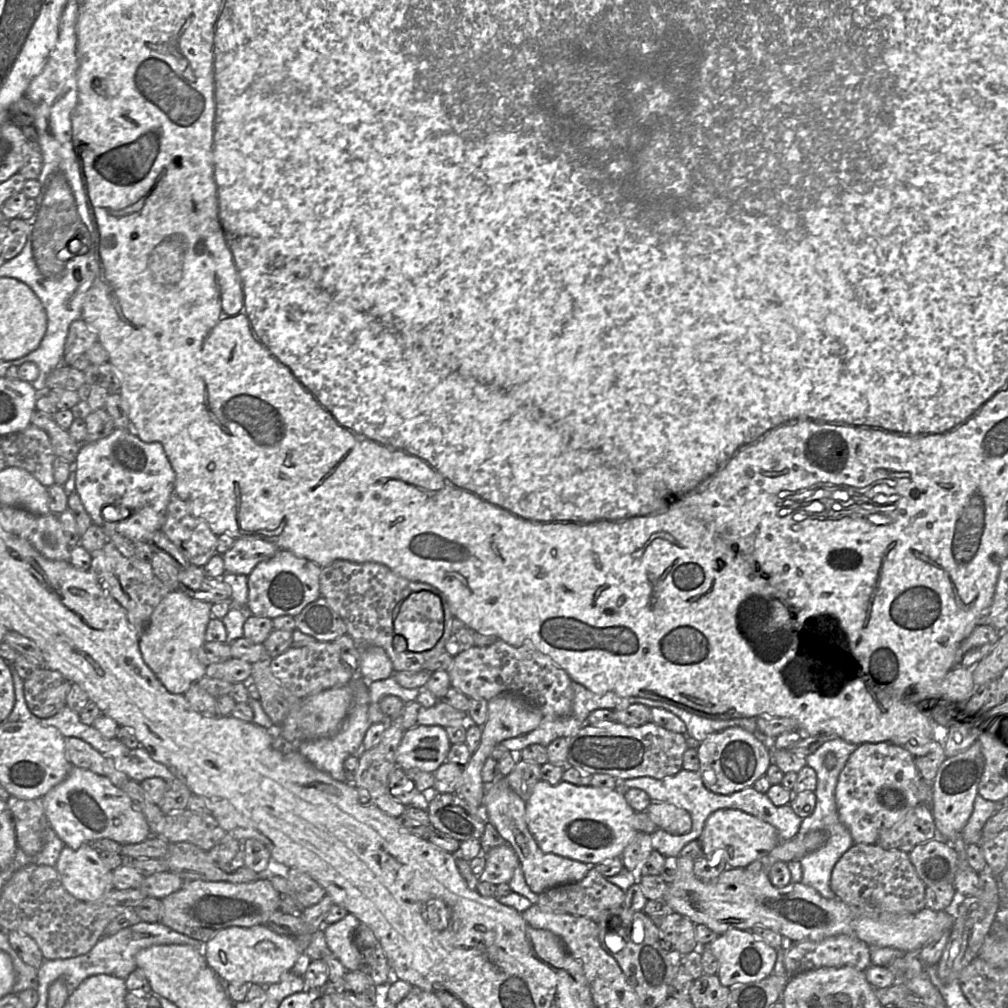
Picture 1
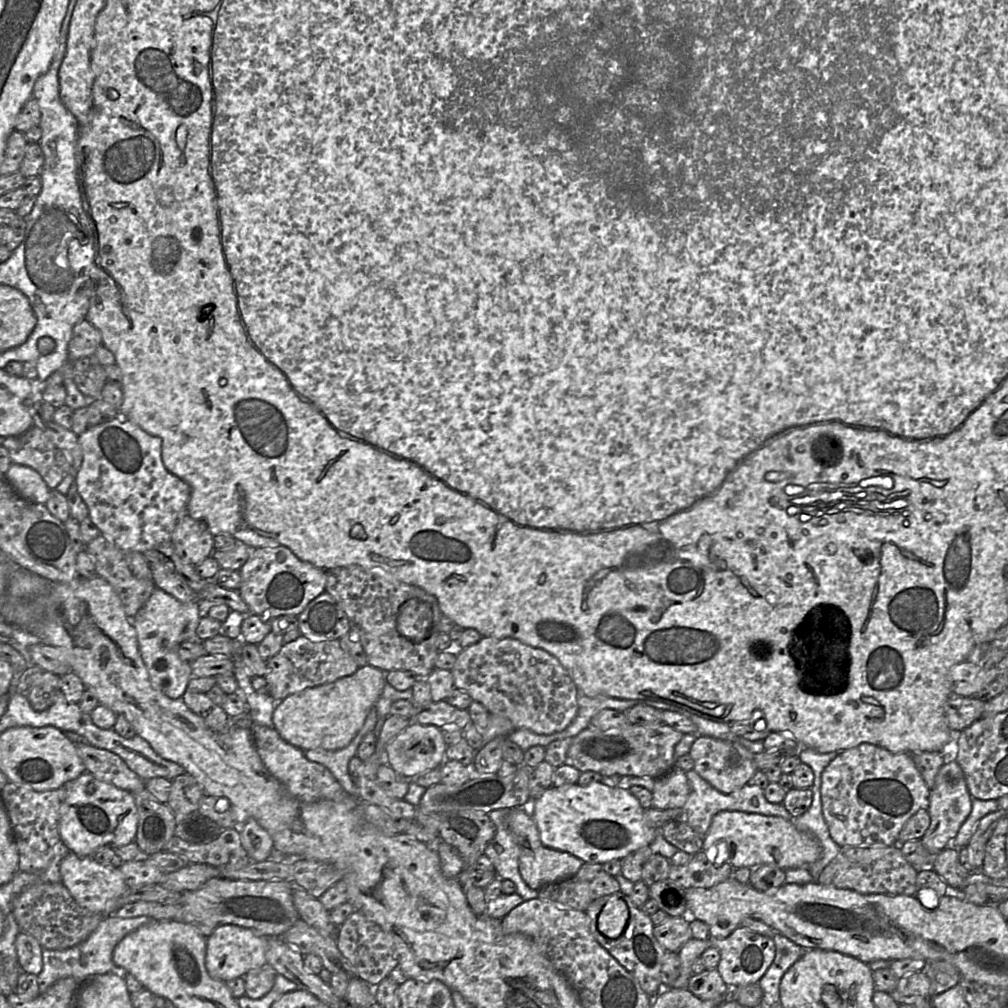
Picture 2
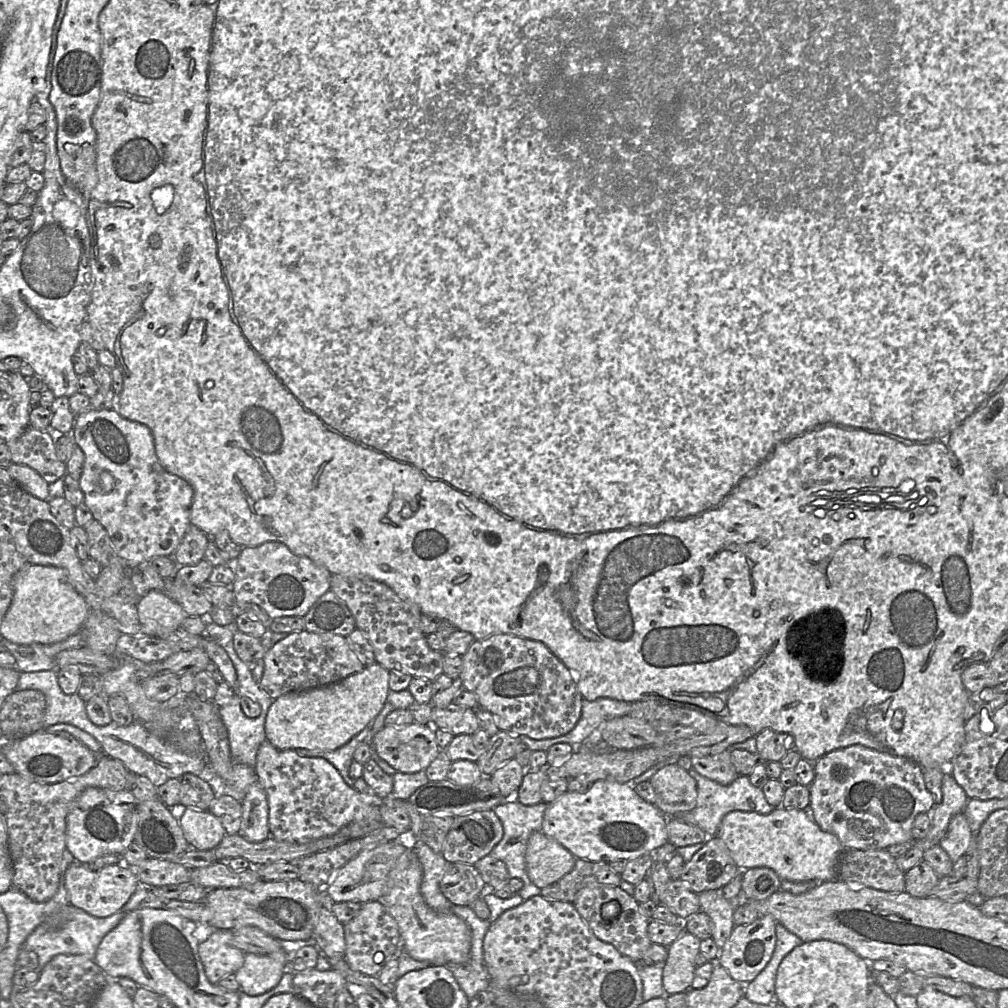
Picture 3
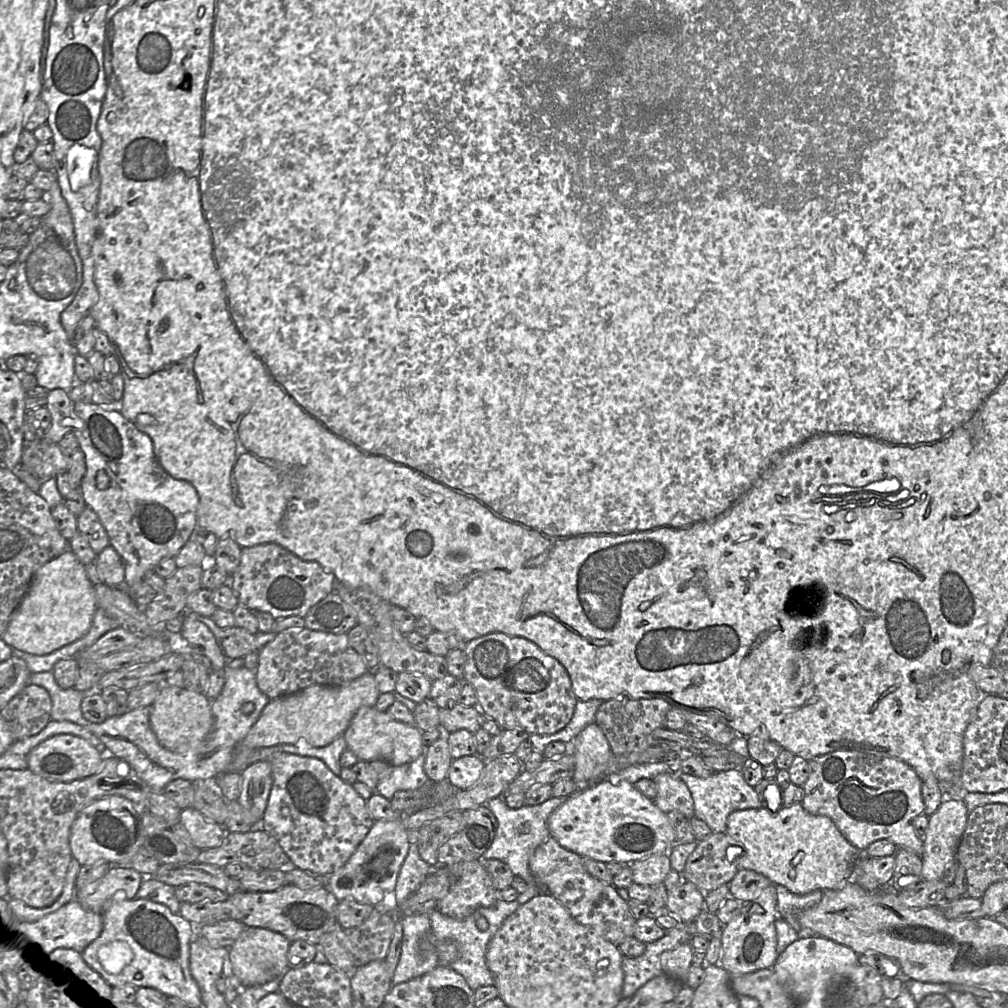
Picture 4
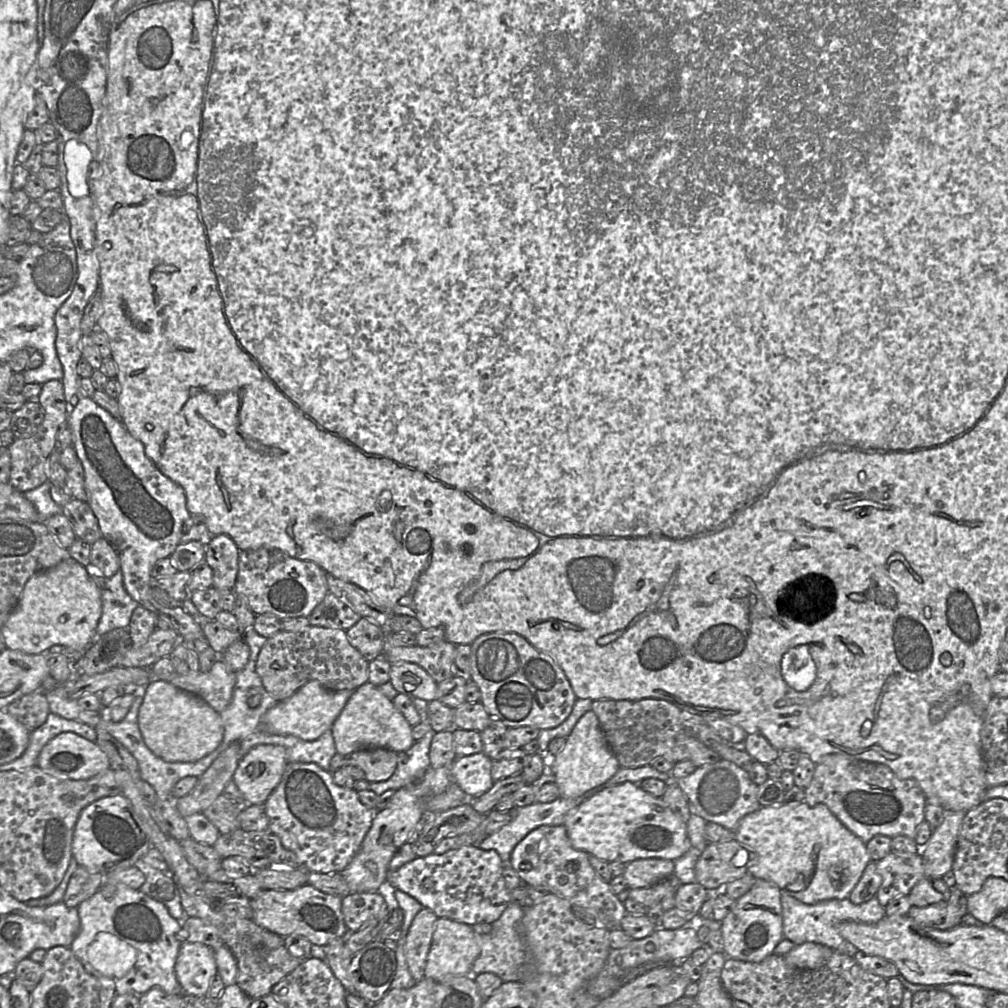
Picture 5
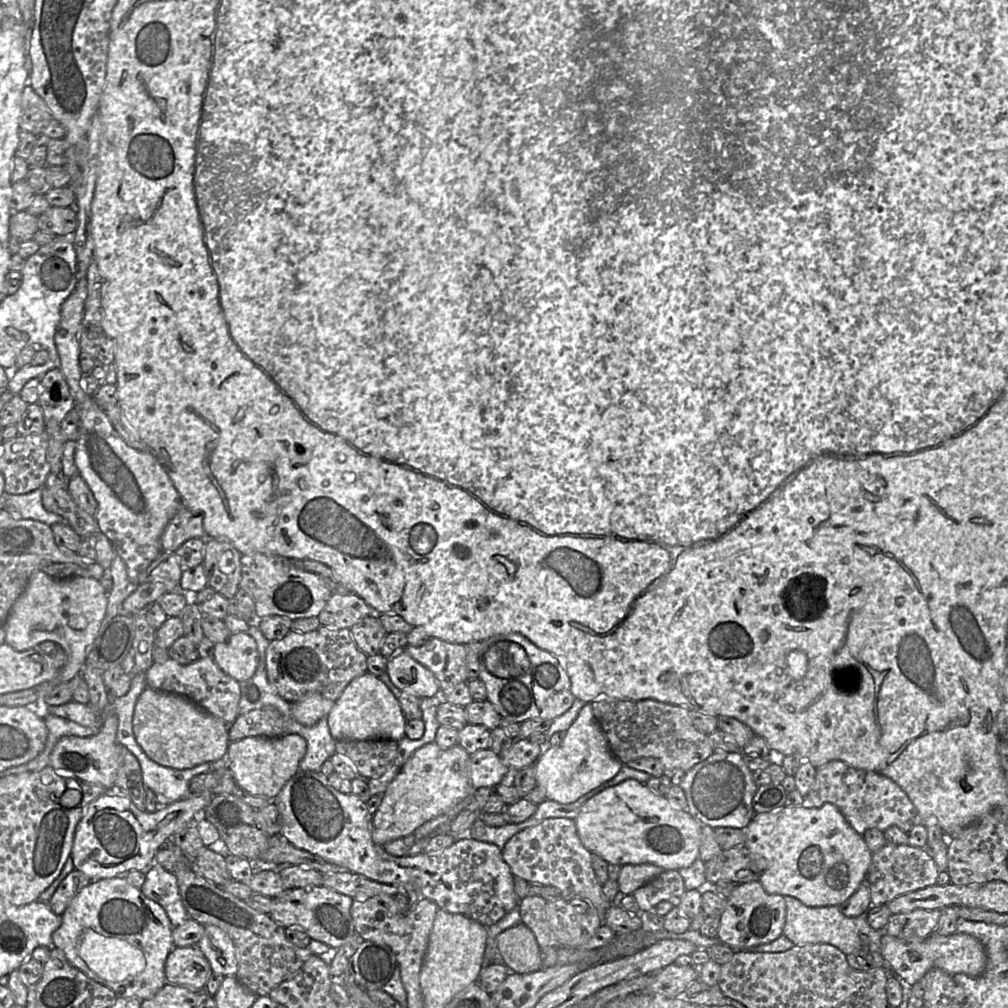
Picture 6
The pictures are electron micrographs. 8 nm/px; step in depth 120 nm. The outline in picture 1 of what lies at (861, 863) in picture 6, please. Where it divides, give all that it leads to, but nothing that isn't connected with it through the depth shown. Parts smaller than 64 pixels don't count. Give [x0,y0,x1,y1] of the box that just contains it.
[697,809,779,868]

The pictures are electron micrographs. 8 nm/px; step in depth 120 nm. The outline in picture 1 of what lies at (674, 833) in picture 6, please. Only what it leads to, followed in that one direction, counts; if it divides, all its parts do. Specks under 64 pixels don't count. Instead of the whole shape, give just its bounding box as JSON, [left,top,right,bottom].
[525,780,637,866]

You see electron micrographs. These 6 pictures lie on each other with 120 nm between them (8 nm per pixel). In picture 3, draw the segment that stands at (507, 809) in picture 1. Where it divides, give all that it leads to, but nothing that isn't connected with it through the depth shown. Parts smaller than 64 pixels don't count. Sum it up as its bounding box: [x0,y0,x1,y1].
[525,830,576,889]

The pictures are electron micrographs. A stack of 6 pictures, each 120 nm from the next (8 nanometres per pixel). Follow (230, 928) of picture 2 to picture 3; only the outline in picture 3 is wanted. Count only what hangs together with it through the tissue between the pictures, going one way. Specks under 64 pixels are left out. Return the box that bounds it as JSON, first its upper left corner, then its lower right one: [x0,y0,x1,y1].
[195,925,245,985]

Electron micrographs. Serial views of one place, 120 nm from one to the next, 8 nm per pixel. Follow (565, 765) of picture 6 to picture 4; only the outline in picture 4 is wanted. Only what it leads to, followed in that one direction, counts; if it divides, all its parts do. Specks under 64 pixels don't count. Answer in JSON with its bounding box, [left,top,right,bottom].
[568,722,613,789]

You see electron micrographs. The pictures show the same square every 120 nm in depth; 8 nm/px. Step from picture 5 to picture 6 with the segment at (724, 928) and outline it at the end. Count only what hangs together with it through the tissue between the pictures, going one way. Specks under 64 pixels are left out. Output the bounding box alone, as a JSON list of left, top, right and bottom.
[718,881,786,951]

